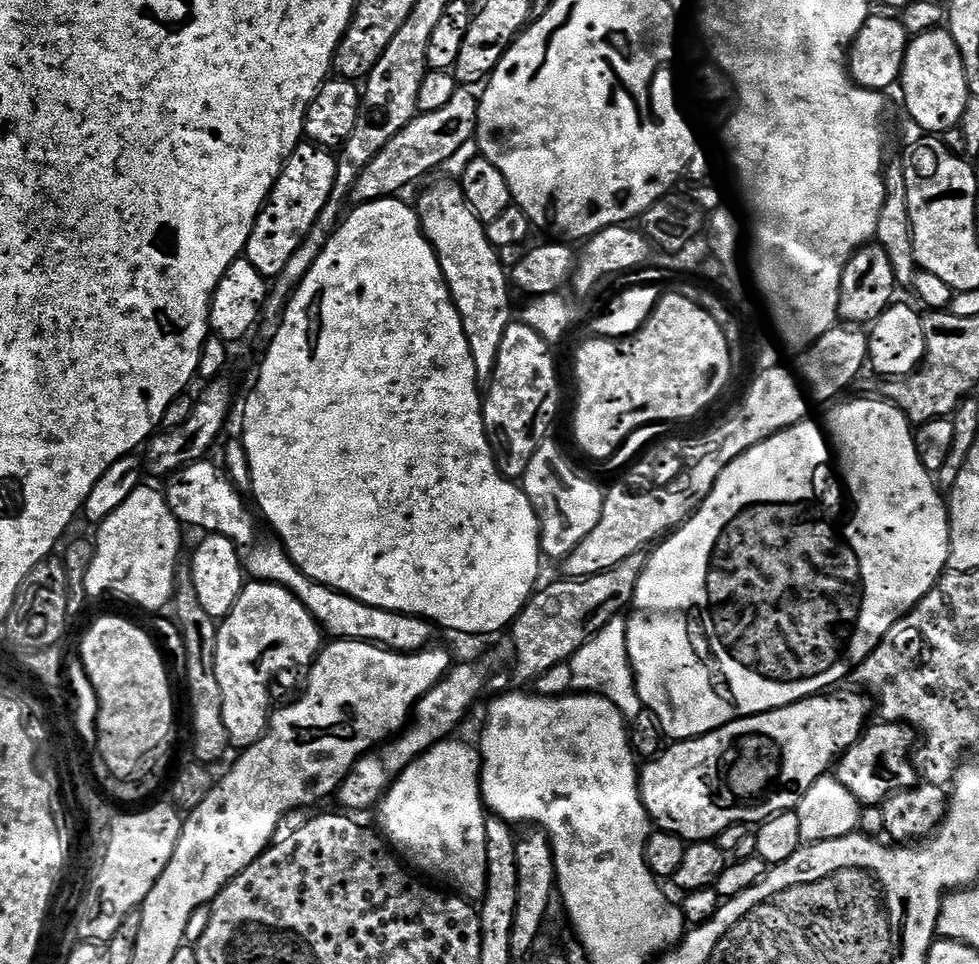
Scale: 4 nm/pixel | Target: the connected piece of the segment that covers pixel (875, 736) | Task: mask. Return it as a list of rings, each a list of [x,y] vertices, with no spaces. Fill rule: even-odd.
[[[876,722],[865,731],[864,735],[854,742],[840,757],[834,768],[834,775],[840,780],[850,794],[854,794],[861,805],[883,805],[893,792],[901,792],[903,788],[912,788],[918,783],[918,768],[914,763],[914,744],[912,748],[913,729],[899,722]]]

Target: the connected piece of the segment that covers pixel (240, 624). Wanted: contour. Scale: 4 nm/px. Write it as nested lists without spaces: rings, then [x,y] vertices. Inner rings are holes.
[[[267,582],[245,583],[238,602],[234,602],[234,610],[225,620],[219,621],[216,630],[216,673],[218,686],[222,690],[222,718],[226,722],[226,730],[232,739],[231,747],[236,750],[257,744],[268,729],[270,711],[268,712],[268,687],[279,672],[288,668],[292,660],[292,652],[309,652],[315,654],[322,647],[322,629],[316,619],[298,602],[296,595],[277,584]]]

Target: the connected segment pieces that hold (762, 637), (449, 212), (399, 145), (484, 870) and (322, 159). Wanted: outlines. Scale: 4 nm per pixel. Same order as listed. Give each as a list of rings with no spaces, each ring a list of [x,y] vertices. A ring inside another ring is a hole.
[[[877,398],[877,400],[848,400],[845,404],[839,404],[837,403],[835,406],[832,406],[837,406],[837,408],[830,409],[825,414],[824,420],[816,421],[815,418],[802,420],[799,424],[794,424],[791,428],[786,428],[783,432],[766,438],[762,443],[754,445],[750,450],[743,452],[738,458],[734,458],[734,462],[730,462],[730,466],[726,466],[726,470],[722,470],[718,482],[710,490],[707,498],[700,502],[699,508],[679,528],[675,529],[671,535],[661,539],[655,545],[654,551],[656,553],[653,556],[649,555],[647,557],[642,574],[638,578],[636,593],[630,605],[632,616],[629,615],[627,617],[628,657],[632,663],[632,672],[636,675],[636,689],[640,695],[641,705],[651,710],[654,714],[658,714],[658,722],[669,741],[693,740],[695,736],[710,734],[714,730],[718,730],[722,726],[726,726],[743,716],[753,716],[754,714],[768,712],[771,708],[790,706],[794,702],[805,700],[807,696],[819,696],[827,693],[829,690],[835,689],[839,685],[836,684],[839,680],[847,681],[851,677],[852,671],[880,645],[882,638],[890,630],[890,626],[894,626],[894,622],[898,622],[904,613],[914,608],[918,602],[922,602],[922,598],[926,598],[926,594],[930,594],[930,590],[938,583],[948,568],[950,546],[952,545],[950,508],[946,503],[945,497],[944,500],[940,497],[942,492],[938,487],[937,481],[934,479],[933,473],[928,472],[926,466],[922,466],[922,458],[918,458],[912,421],[908,419],[908,416],[897,404],[892,404],[889,400],[883,398]]]
[[[443,178],[437,184],[432,184],[424,193],[421,194],[417,200],[414,200],[414,207],[416,214],[420,218],[420,226],[424,229],[424,237],[432,243],[432,248],[436,252],[436,257],[440,263],[440,269],[444,275],[444,280],[448,283],[448,289],[452,295],[454,306],[458,310],[458,318],[462,318],[462,330],[466,330],[466,342],[470,342],[470,354],[474,358],[474,366],[476,367],[476,378],[480,382],[488,382],[492,379],[492,371],[496,365],[498,358],[498,346],[502,346],[502,334],[506,334],[509,324],[513,323],[514,316],[512,316],[512,300],[508,297],[508,288],[510,292],[510,276],[503,264],[500,262],[500,254],[498,249],[490,242],[486,225],[484,221],[478,219],[474,214],[474,210],[470,210],[470,206],[464,201],[464,191],[460,189],[459,183],[452,178]]]
[[[460,86],[442,110],[421,112],[415,116],[401,132],[390,138],[390,142],[386,142],[386,146],[382,146],[374,160],[358,174],[352,187],[351,203],[359,206],[395,197],[407,184],[422,179],[427,172],[443,169],[457,150],[475,137],[479,105],[477,93],[471,87]]]
[[[449,738],[429,748],[410,766],[406,766],[392,781],[379,805],[378,828],[390,841],[391,847],[402,854],[413,869],[421,868],[423,875],[445,880],[449,889],[476,902],[488,889],[488,843],[486,842],[486,805],[480,789],[480,749],[475,743]]]
[[[302,142],[284,161],[284,169],[274,182],[268,201],[254,222],[254,230],[248,239],[246,259],[252,263],[254,270],[266,278],[282,274],[290,254],[306,238],[310,226],[322,214],[322,206],[330,198],[330,190],[336,177],[336,156],[329,149],[319,144]]]

